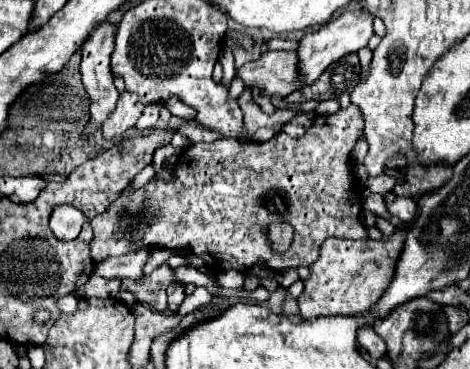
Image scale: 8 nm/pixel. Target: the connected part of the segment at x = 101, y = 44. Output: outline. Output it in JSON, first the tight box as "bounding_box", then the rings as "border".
{"bounding_box":[81,19,119,135],"border":[[[105,19],[101,25],[97,25],[91,35],[85,39],[81,51],[83,51],[83,61],[81,61],[81,75],[83,75],[83,85],[89,93],[89,99],[91,99],[91,121],[89,121],[89,127],[85,129],[85,135],[93,133],[95,129],[101,127],[101,123],[109,117],[109,113],[113,111],[115,103],[117,103],[117,97],[119,97],[119,91],[115,89],[113,85],[113,73],[111,73],[111,53],[113,53],[113,43],[115,43],[115,25]]]}

